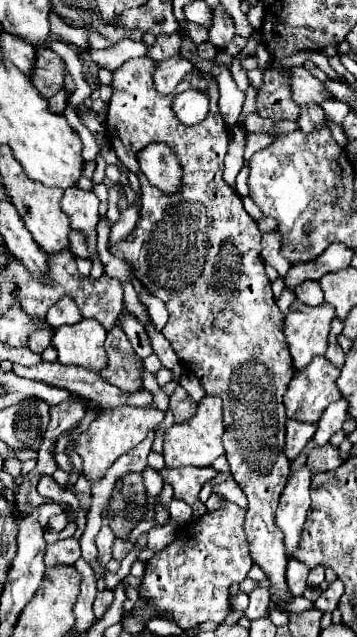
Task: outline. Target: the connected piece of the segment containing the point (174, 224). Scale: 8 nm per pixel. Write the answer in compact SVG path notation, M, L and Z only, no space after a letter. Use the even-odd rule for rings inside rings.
M145 56L145 58L133 58L133 60L127 60L119 70L115 70L115 78L113 78L113 84L111 84L113 96L111 96L111 100L109 100L109 110L107 110L107 138L109 138L109 142L111 142L111 146L113 146L115 154L117 154L117 158L119 158L133 174L137 174L137 178L139 178L139 186L141 186L141 210L139 210L139 220L137 220L135 228L133 228L133 230L129 232L129 236L125 238L125 244L113 244L109 250L111 250L113 256L117 256L117 258L125 260L127 264L131 264L133 270L135 270L135 276L139 278L139 282L141 282L155 298L163 300L163 304L167 306L167 312L169 312L169 322L167 322L165 328L161 330L163 336L169 340L169 344L171 344L171 348L175 350L175 354L179 356L179 360L199 378L199 382L203 384L207 396L219 396L219 398L223 400L223 418L225 418L223 446L225 446L225 456L227 456L227 462L229 462L233 480L241 486L241 490L245 492L245 496L247 496L247 500L249 500L249 508L247 508L247 516L245 516L245 536L247 536L247 544L249 544L249 556L251 556L251 560L265 572L265 576L269 578L269 582L271 582L271 586L269 586L271 598L277 598L275 608L281 610L281 612L287 612L285 606L287 606L287 604L291 602L291 598L293 598L293 596L289 596L289 588L287 588L287 584L285 584L285 568L287 568L289 556L287 556L287 552L285 552L285 544L283 544L281 530L277 528L277 522L275 522L277 500L279 500L279 496L281 496L281 492L283 492L283 488L285 488L285 484L287 484L289 472L291 472L291 470L289 470L291 462L289 462L289 458L287 458L285 452L283 452L283 446L285 446L285 420L287 420L287 418L285 418L285 406L283 406L283 394L285 394L285 390L287 390L289 380L293 378L293 362L291 362L291 356L289 356L289 350L287 350L287 344L285 344L285 336L283 336L283 314L279 312L279 308L277 308L277 304L275 304L275 298L273 298L273 292L271 292L271 286L269 286L271 282L269 282L269 278L265 276L265 270L263 270L263 262L261 262L261 232L259 232L259 228L257 228L257 222L245 212L243 202L241 202L241 198L235 194L235 190L229 188L229 186L225 184L225 180L221 178L221 176L223 176L223 158L225 158L225 148L227 148L227 144L229 144L229 136L225 134L225 132L227 132L227 126L225 126L225 122L223 122L221 114L219 114L219 106L217 106L217 100L219 100L217 82L215 82L215 80L205 80L205 78L203 78L203 72L195 70L193 74L189 74L189 76L185 76L185 78L181 80L181 84L177 86L177 90L175 90L173 94L163 96L163 94L157 94L157 90L155 90L155 84L153 84L153 78L151 78L153 70L155 70L155 62L149 60L147 56ZM189 88L201 90L203 94L209 96L209 102L211 102L211 108L209 108L209 114L207 114L205 122L201 122L201 124L197 124L197 126L191 126L191 128L189 128L189 126L183 126L183 124L175 118L175 114L173 114L173 110L171 110L171 100L173 100L173 96L175 96L177 92L183 92L183 90L189 90ZM153 142L163 142L163 144L167 144L169 148L173 148L173 152L175 152L175 156L177 156L177 160L179 160L179 164L181 164L181 168L183 168L183 184L181 184L181 190L175 192L175 194L163 194L157 186L153 186L153 184L145 178L145 174L143 174L141 168L139 168L137 152L141 152L145 146L149 146L149 144L153 144Z

